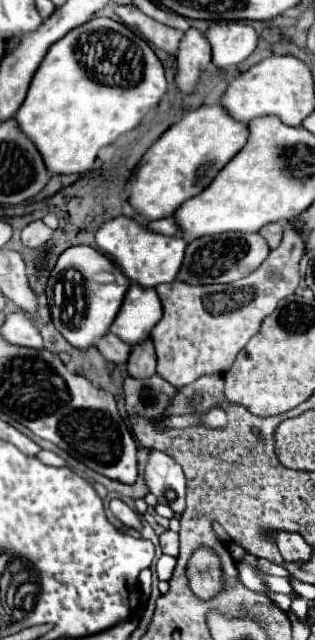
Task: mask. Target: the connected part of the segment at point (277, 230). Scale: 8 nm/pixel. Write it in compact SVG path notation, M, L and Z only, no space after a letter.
M268 223L266 227L260 229L260 235L266 239L270 249L276 249L282 241L282 225L280 223Z

